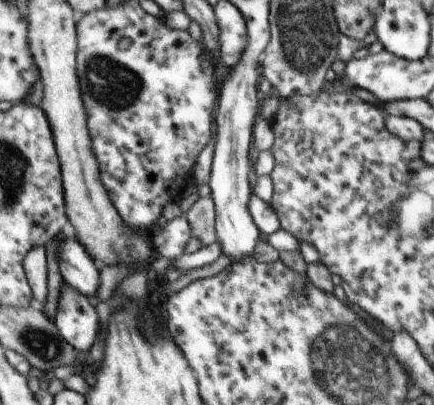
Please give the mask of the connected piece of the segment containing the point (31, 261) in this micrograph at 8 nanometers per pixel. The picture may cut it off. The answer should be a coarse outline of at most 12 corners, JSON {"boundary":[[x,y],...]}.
{"boundary":[[34,247],[24,270],[34,298],[46,306],[47,253]]}

